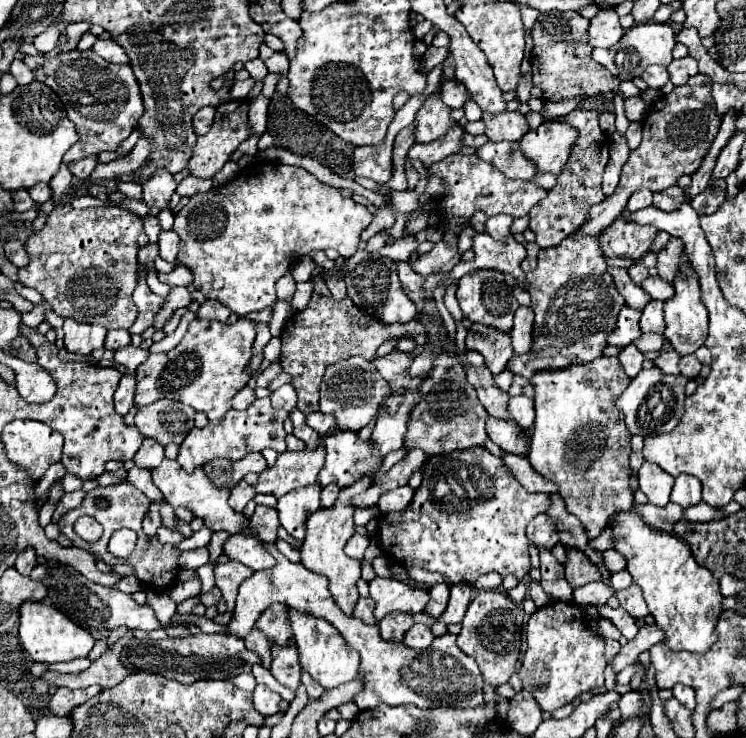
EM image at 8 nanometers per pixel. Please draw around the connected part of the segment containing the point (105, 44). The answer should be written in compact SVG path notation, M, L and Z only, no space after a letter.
M98 39L90 49L94 49L94 53L98 53L102 59L106 59L110 63L128 63L124 49L112 39L106 39L106 41Z

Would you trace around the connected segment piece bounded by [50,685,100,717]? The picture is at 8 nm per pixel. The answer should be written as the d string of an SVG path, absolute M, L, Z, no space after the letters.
M90 685L86 689L66 689L66 687L60 687L52 699L50 699L50 709L56 713L56 715L62 715L66 717L74 707L86 703L90 697L94 697L96 693L100 693L100 685Z

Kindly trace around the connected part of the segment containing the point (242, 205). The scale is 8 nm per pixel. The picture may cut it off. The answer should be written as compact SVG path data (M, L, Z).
M264 161L260 163L260 167L256 169L242 169L230 183L226 185L220 185L216 189L210 189L210 193L198 193L194 195L178 213L176 213L176 221L174 221L174 227L172 231L176 231L180 235L180 253L178 253L178 259L182 265L186 265L192 273L194 273L194 285L196 289L200 289L208 299L218 299L222 301L224 305L228 305L230 309L234 309L238 315L246 315L246 313L252 313L252 311L260 311L264 307L270 307L274 305L276 301L276 291L274 291L274 283L290 269L292 263L296 263L298 257L306 255L306 253L312 253L312 251L322 251L322 249L336 249L342 257L352 257L356 253L356 247L358 247L358 241L360 241L360 233L370 225L372 221L372 213L360 205L360 203L354 203L352 197L346 197L342 195L338 189L326 185L326 183L320 183L314 175L310 175L308 171L304 171L302 167L296 167L296 165L282 165L282 163L270 163L270 161Z

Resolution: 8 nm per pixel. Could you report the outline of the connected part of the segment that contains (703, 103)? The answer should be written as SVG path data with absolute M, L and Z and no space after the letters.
M702 73L690 77L688 83L674 87L672 93L662 95L642 121L642 143L630 153L616 191L606 197L606 201L590 209L590 219L578 231L586 235L600 233L626 209L626 203L634 191L644 187L650 191L662 191L676 185L682 175L692 175L702 163L702 157L706 155L712 137L718 133L720 123L722 117L718 117L710 97L710 77Z

